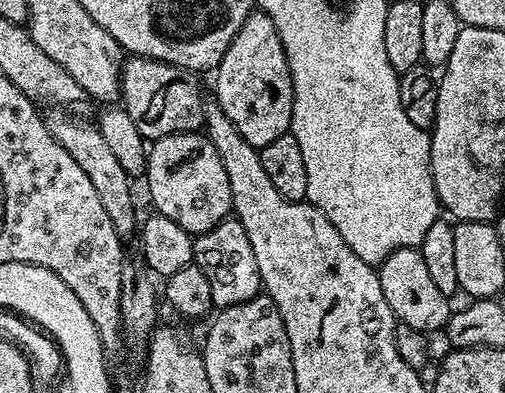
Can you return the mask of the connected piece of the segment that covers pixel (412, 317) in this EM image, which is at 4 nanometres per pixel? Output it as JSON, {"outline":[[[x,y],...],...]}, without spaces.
{"outline":[[[409,246],[392,252],[377,267],[380,280],[380,292],[384,292],[384,300],[388,300],[388,308],[392,308],[398,322],[408,324],[408,328],[416,328],[433,332],[441,331],[452,313],[451,299],[432,280],[432,275],[424,265],[421,249]]]}

